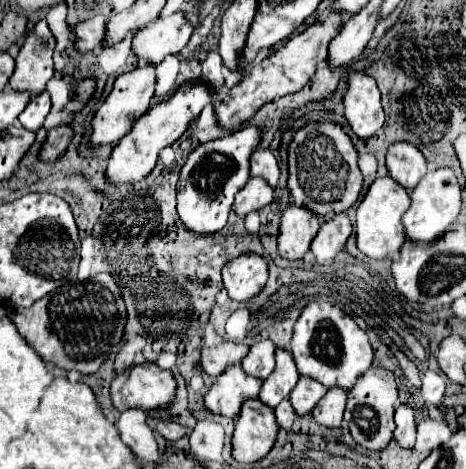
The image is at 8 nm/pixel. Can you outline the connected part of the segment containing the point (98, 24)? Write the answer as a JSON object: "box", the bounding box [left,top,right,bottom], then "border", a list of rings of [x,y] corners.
{"box":[74,16,104,52],"border":[[[94,16],[90,20],[76,24],[74,34],[76,34],[76,40],[74,40],[76,52],[94,50],[104,40],[104,16]]]}

